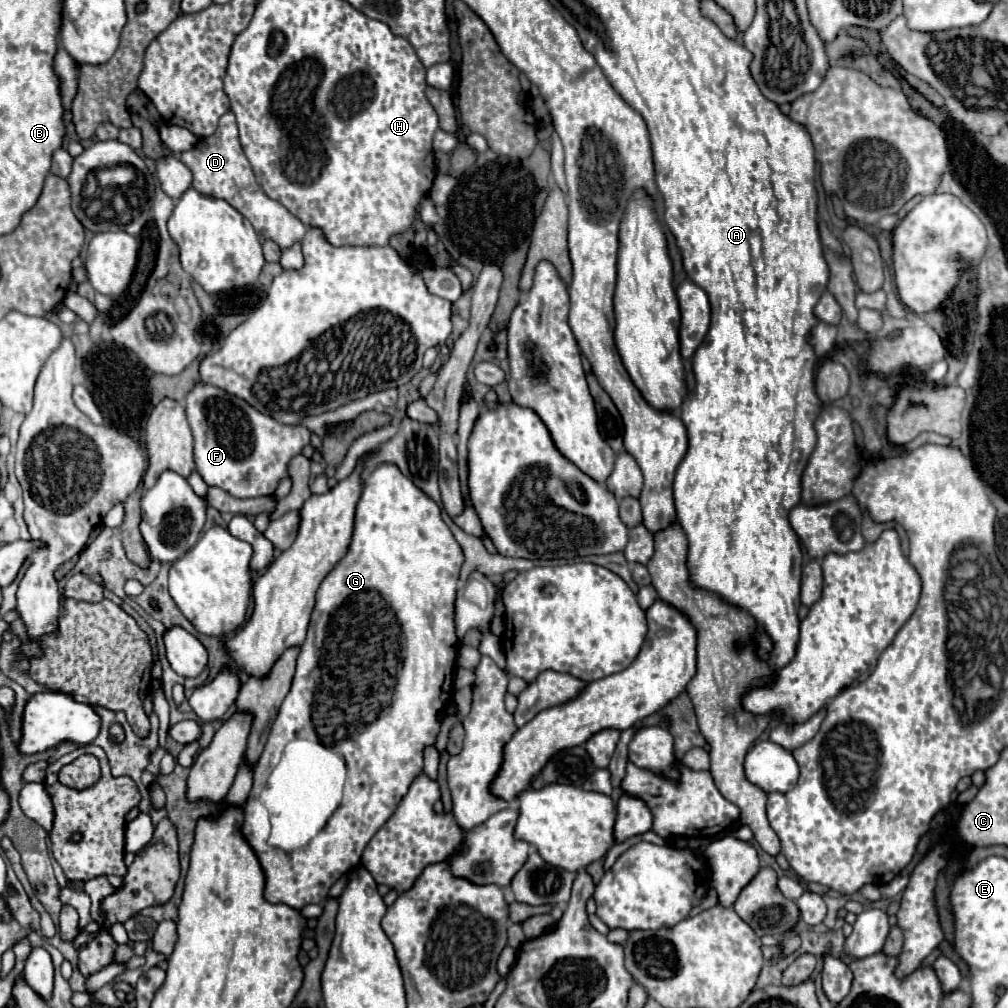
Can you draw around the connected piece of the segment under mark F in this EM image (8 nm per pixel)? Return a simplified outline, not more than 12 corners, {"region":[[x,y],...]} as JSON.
{"region":[[207,383],[187,395],[195,467],[273,495],[309,429]]}

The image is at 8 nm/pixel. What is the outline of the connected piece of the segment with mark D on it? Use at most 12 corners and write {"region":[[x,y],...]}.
{"region":[[235,115],[181,153],[195,191],[287,249],[307,227],[257,185]]}

